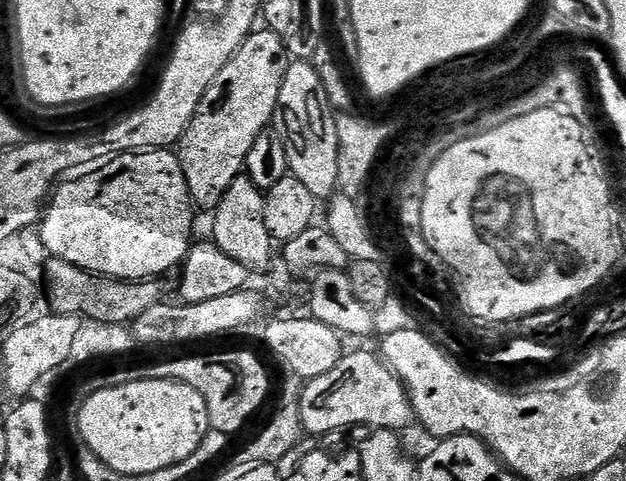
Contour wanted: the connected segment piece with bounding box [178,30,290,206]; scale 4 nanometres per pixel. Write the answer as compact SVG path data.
M254 30L244 39L242 46L234 50L230 62L222 66L218 78L210 82L186 134L178 141L178 155L184 177L188 179L188 189L193 201L209 200L212 206L219 204L232 181L245 171L250 146L254 146L254 138L269 127L276 115L278 94L282 90L282 78L286 78L286 70L290 63L288 48L284 45L285 37L269 30Z

